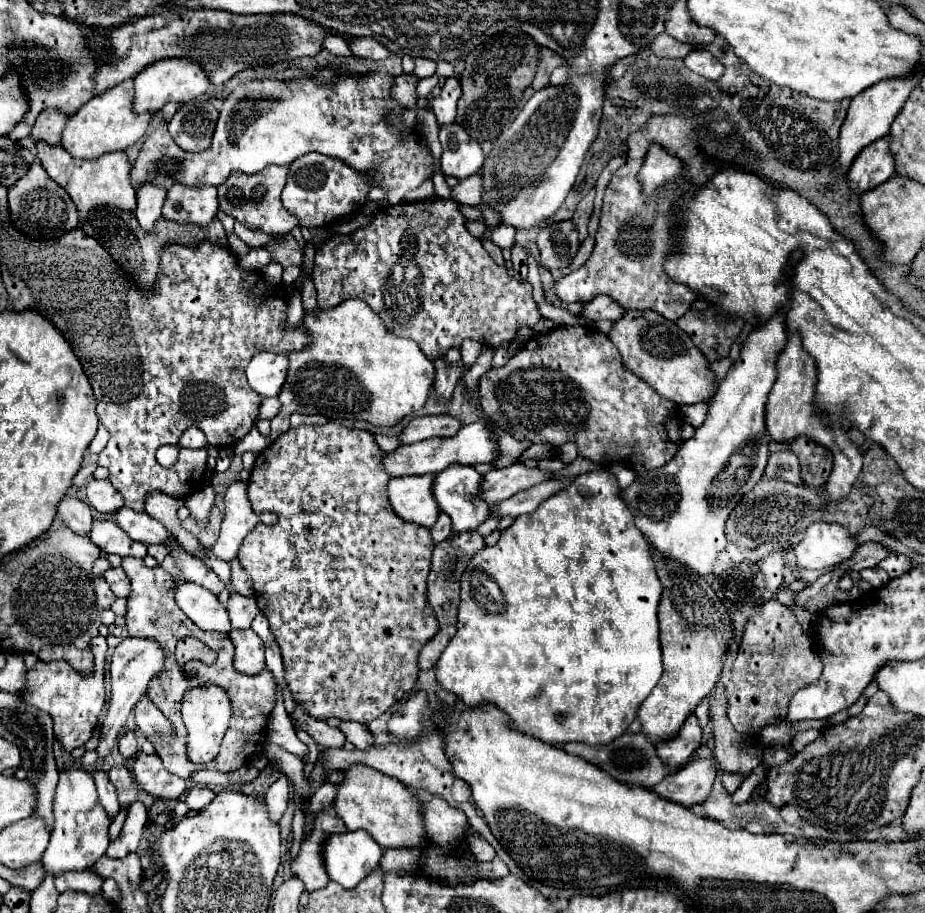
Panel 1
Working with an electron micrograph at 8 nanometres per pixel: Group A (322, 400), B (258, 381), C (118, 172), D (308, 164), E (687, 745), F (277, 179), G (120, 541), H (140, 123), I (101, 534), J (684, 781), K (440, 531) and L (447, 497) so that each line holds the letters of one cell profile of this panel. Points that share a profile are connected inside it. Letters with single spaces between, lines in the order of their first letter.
A
B
C
D
E
F
G I
H
J
K
L

